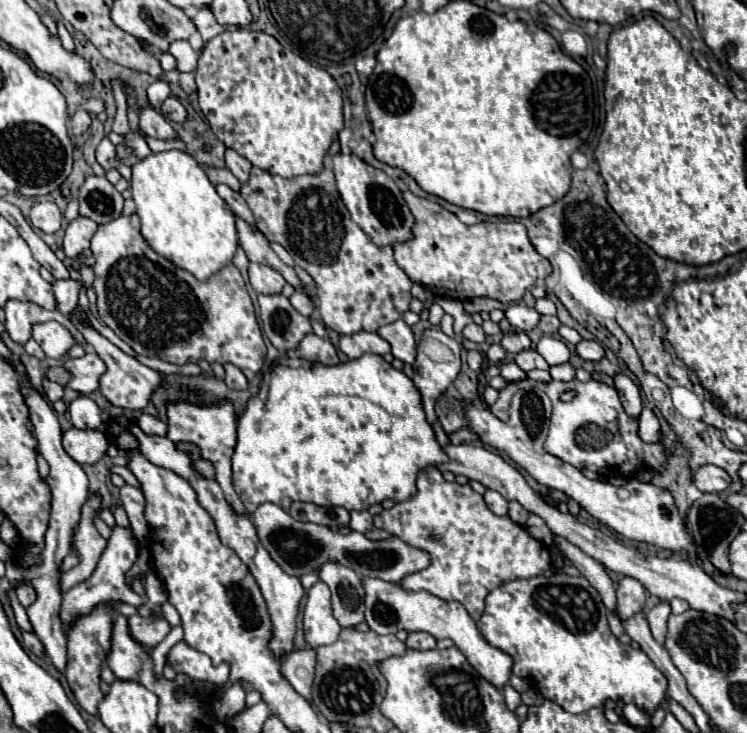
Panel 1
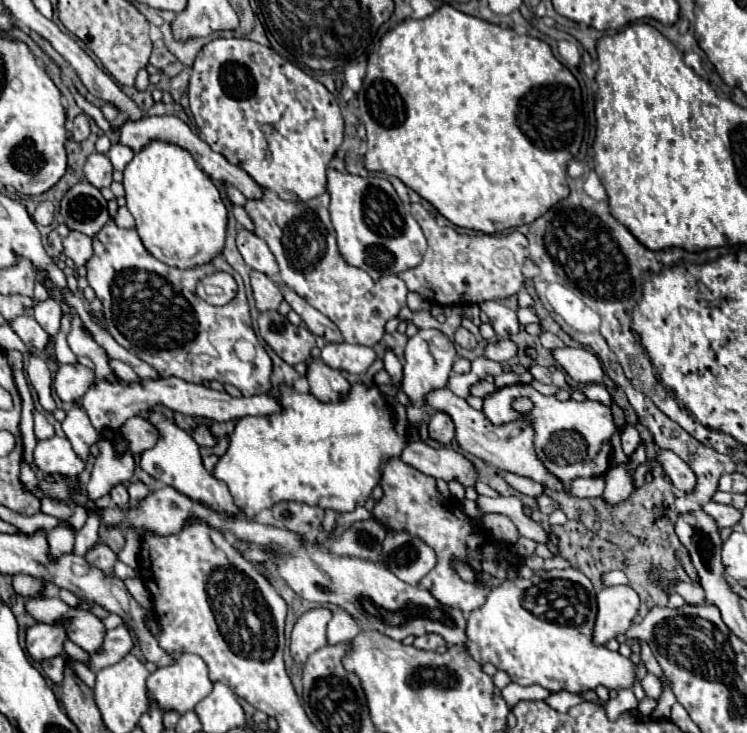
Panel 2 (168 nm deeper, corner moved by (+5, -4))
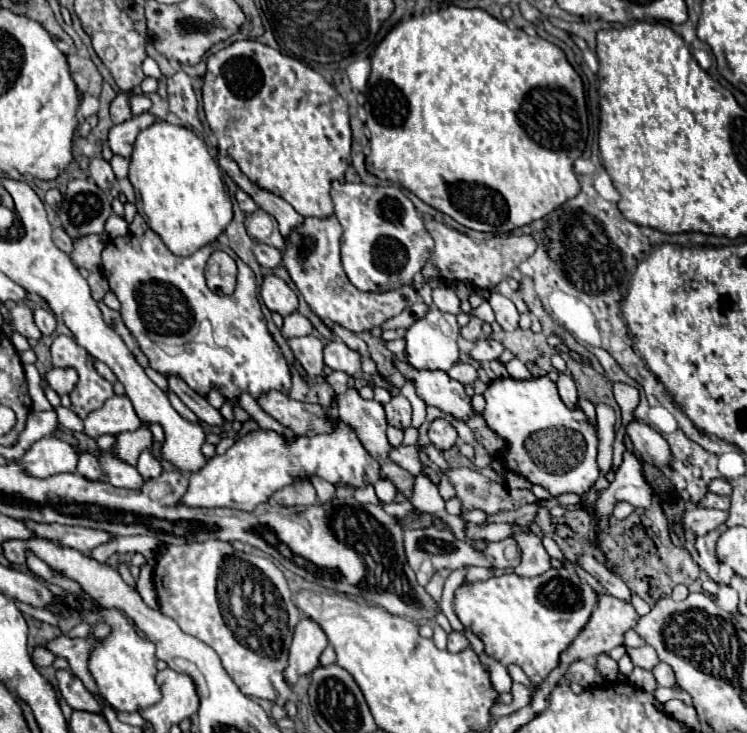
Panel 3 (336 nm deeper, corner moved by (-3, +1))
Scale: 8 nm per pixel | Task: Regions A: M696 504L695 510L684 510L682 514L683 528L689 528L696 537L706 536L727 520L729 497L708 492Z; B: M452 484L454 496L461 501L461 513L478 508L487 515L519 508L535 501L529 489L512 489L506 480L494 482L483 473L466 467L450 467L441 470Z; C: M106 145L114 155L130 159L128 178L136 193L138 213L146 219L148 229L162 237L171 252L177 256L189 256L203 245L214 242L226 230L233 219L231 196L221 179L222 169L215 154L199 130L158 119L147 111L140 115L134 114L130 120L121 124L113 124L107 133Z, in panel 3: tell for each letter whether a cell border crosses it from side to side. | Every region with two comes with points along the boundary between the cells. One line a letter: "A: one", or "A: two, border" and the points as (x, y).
A: two, border (698, 507), (713, 507), (727, 511)
B: one
C: two, border (158, 119), (155, 119), (135, 137), (130, 158)

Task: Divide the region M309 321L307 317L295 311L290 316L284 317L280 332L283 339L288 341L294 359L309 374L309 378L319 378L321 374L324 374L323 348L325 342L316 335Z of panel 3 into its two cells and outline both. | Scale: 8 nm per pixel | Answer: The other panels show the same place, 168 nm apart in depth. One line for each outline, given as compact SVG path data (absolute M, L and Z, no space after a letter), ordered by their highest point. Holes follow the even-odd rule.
M298 311L284 317L283 325L280 329L283 339L288 341L291 338L316 334L313 325L309 321L307 317L302 316Z
M309 335L288 340L288 345L293 351L293 356L303 370L309 374L309 378L319 378L324 374L323 348L325 342L320 336Z

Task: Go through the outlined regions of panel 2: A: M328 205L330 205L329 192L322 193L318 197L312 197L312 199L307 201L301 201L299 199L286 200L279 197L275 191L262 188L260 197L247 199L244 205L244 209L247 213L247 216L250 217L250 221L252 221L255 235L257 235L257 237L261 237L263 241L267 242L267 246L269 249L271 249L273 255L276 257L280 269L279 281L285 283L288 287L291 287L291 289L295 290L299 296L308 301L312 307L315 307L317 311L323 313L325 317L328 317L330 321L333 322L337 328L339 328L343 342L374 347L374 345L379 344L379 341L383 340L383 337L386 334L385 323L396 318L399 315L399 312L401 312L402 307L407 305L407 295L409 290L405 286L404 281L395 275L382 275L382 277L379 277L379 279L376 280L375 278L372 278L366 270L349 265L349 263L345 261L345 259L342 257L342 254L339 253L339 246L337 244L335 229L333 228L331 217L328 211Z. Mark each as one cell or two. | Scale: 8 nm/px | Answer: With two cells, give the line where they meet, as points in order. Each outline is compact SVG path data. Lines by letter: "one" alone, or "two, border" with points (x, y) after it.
A: one

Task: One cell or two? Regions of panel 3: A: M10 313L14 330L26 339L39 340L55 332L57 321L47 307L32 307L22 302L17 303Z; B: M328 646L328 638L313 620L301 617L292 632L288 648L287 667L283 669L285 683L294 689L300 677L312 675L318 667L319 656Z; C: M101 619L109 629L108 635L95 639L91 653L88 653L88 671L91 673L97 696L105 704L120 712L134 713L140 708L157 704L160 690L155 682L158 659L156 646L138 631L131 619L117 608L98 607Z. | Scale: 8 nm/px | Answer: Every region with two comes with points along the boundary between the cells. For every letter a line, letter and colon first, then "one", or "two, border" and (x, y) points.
A: two, border (32, 307), (32, 318), (35, 327), (42, 336)
B: one
C: one

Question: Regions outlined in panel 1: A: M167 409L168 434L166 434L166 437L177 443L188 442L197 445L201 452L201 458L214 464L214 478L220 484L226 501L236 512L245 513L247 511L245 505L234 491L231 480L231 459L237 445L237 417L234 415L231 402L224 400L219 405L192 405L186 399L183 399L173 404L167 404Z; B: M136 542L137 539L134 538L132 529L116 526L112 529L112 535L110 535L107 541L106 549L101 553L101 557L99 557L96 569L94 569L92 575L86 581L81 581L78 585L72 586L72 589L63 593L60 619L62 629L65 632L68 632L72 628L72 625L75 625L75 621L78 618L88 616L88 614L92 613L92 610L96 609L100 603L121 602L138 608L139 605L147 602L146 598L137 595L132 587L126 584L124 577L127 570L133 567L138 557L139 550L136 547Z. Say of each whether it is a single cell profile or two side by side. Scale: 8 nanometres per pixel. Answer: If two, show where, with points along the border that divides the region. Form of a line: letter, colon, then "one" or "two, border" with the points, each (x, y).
A: one
B: one

